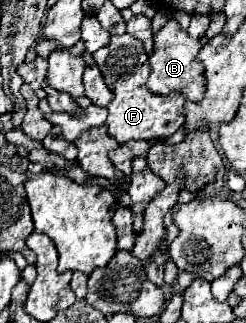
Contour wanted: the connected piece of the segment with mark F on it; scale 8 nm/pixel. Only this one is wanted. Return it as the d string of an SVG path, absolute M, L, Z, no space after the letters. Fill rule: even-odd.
M113 34L109 44L103 46L93 54L93 60L97 62L105 84L113 92L113 100L107 106L107 128L109 136L113 136L119 144L125 144L129 140L165 140L171 134L175 134L183 122L185 122L185 98L181 92L171 92L167 96L153 94L147 90L145 82L151 72L149 56L143 48L143 44L133 38L131 34Z

